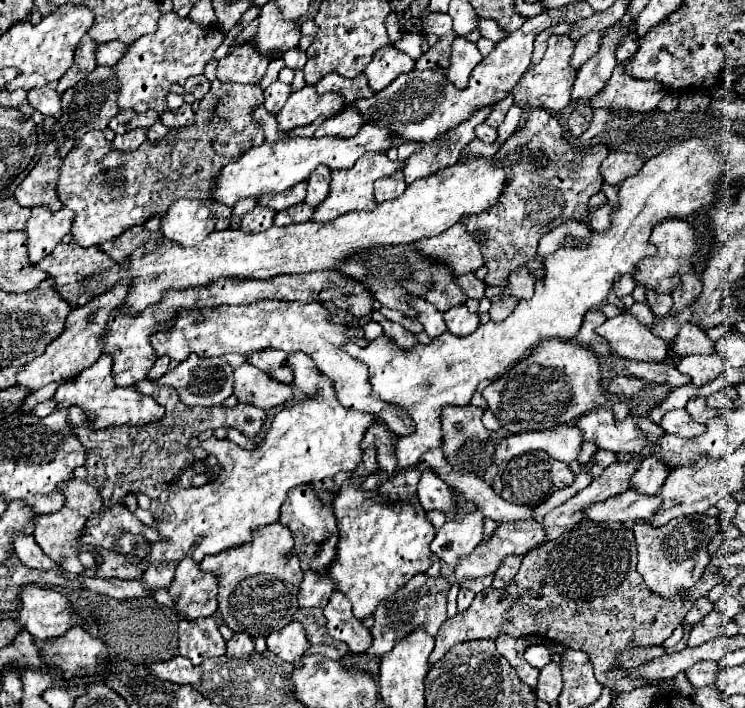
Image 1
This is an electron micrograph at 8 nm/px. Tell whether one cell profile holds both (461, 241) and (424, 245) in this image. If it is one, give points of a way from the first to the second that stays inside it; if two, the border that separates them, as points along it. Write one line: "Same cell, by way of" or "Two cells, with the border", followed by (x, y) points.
Same cell, by way of (443, 242)

